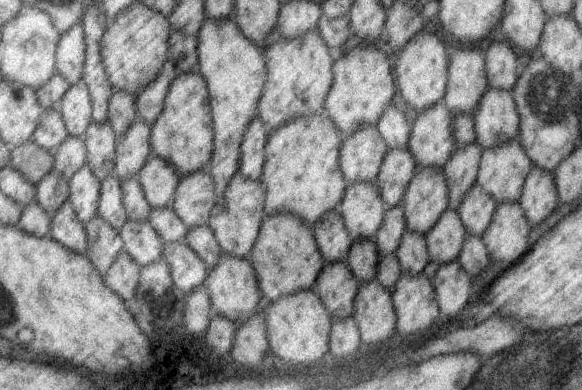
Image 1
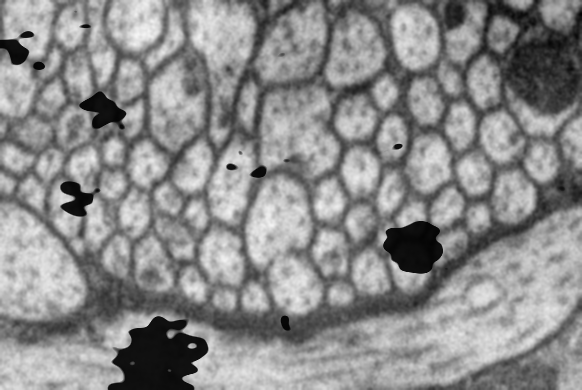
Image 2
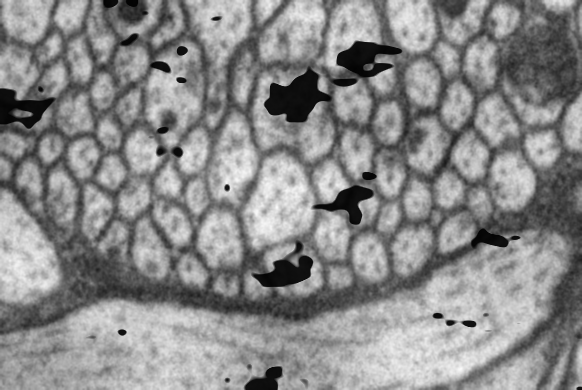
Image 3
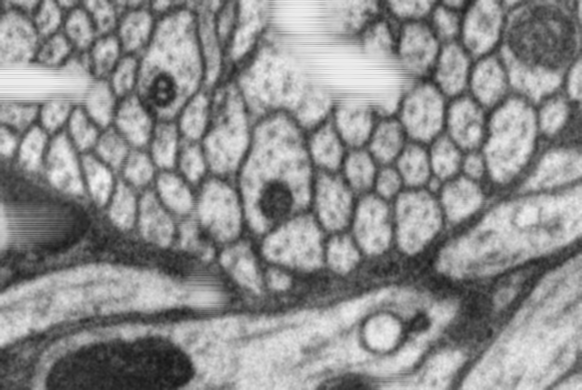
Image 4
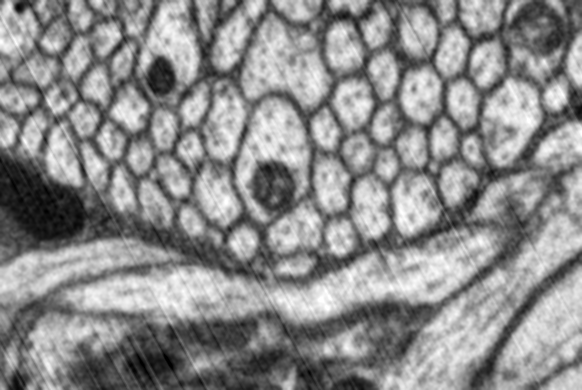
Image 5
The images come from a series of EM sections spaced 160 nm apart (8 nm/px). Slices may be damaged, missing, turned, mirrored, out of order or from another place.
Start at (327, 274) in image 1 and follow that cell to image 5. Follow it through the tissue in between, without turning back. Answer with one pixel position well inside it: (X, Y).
(331, 181)

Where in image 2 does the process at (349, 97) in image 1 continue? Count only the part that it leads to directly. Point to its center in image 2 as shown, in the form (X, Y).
(357, 51)

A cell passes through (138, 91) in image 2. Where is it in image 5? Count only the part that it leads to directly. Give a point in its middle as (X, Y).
(134, 7)

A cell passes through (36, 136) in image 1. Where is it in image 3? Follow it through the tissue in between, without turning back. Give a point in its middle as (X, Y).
(54, 79)

